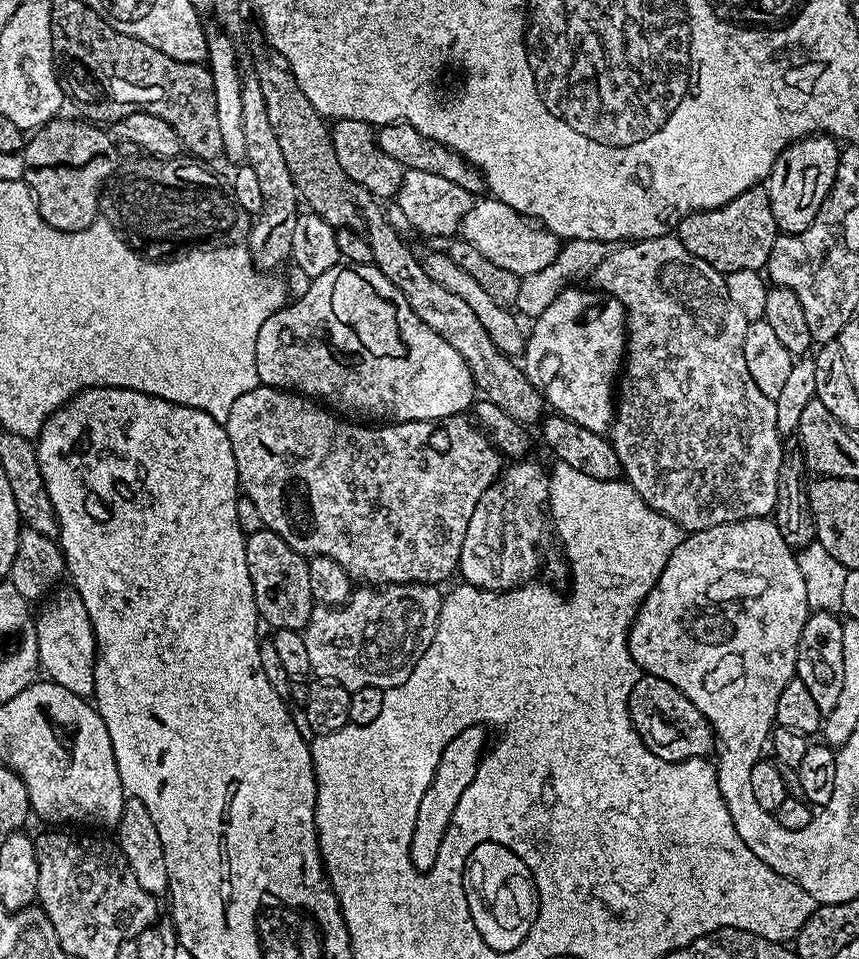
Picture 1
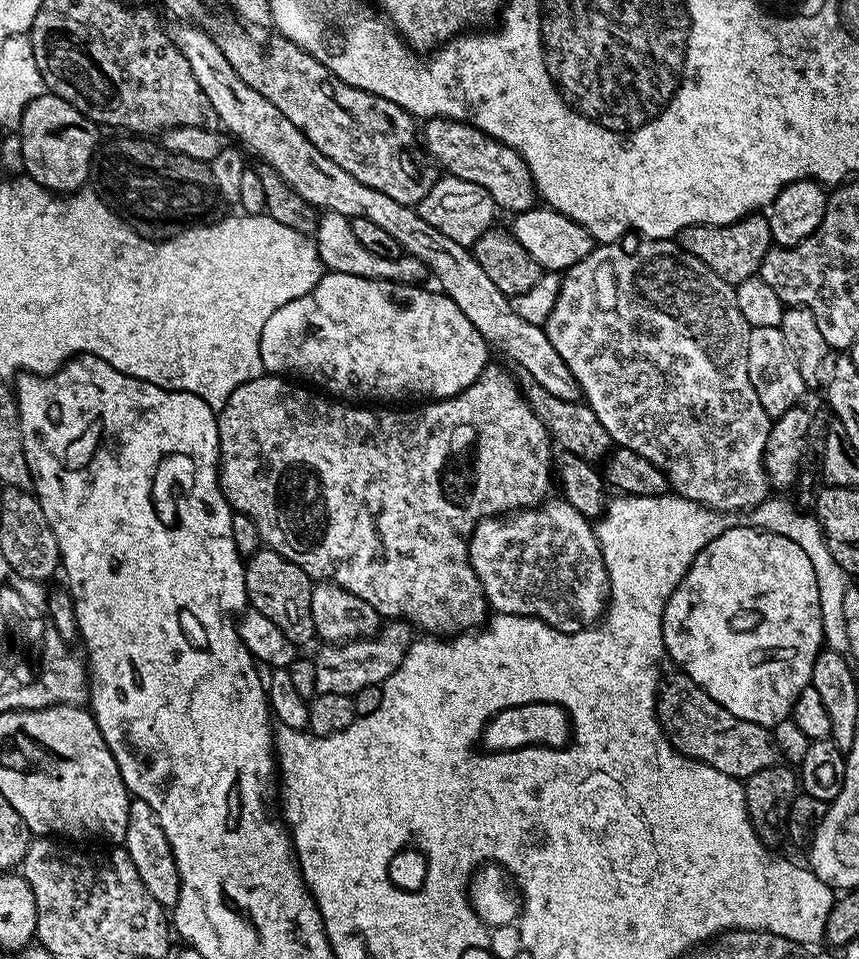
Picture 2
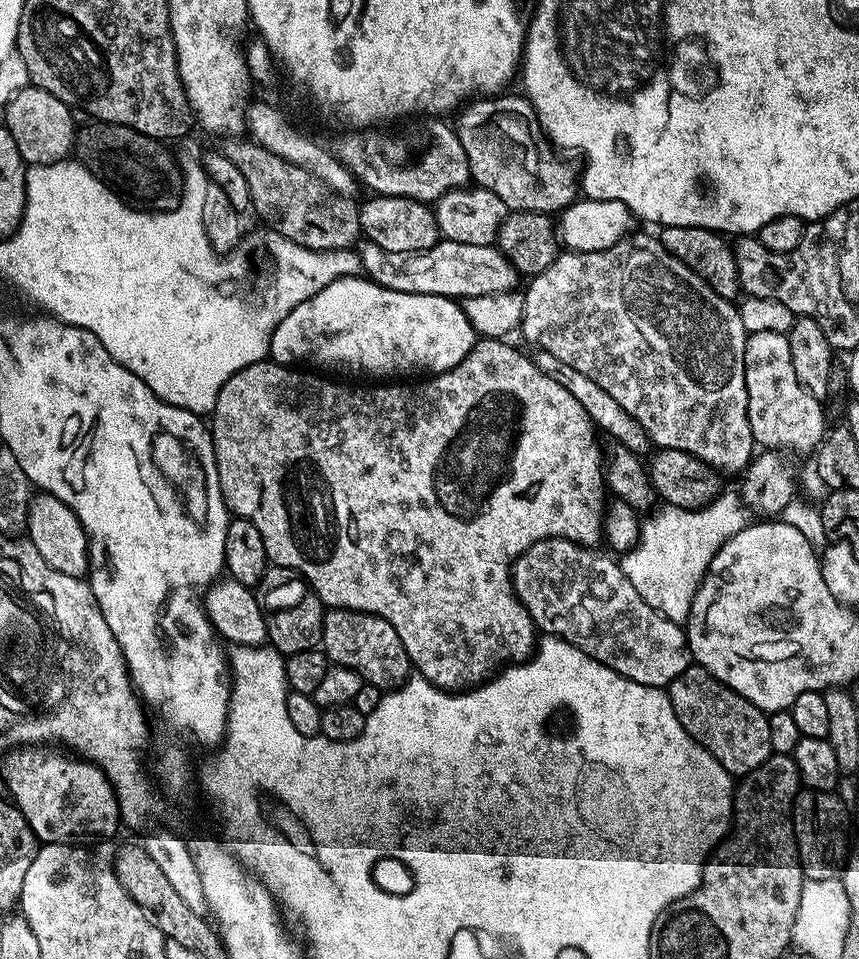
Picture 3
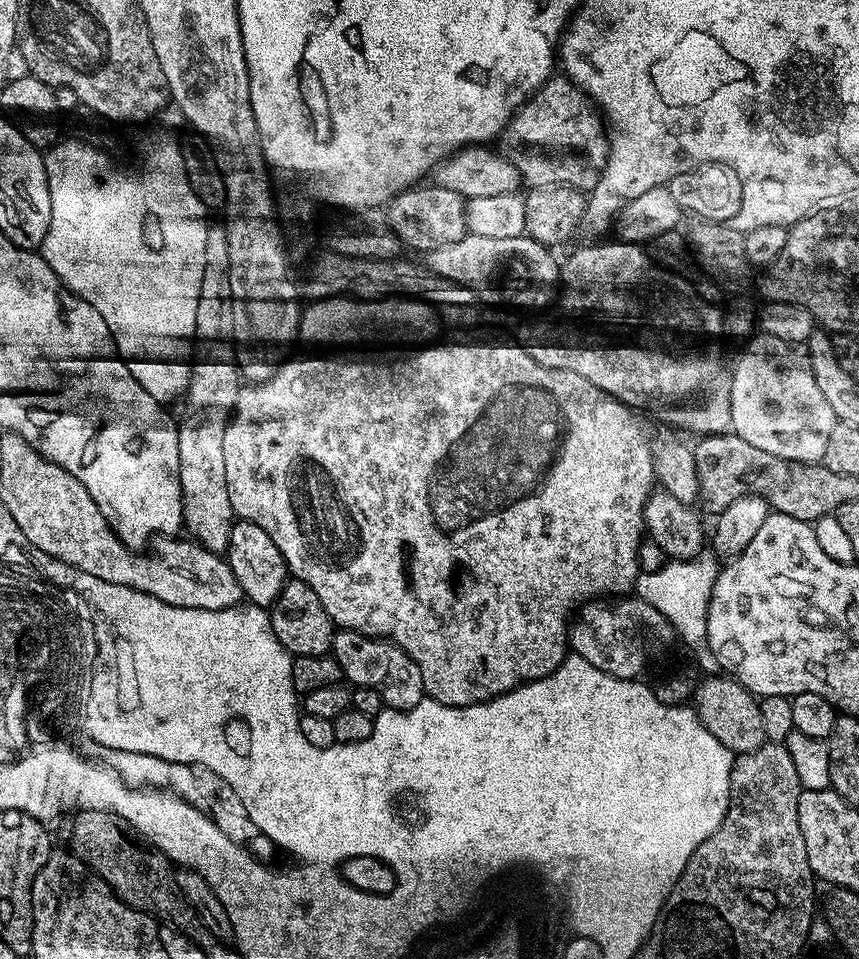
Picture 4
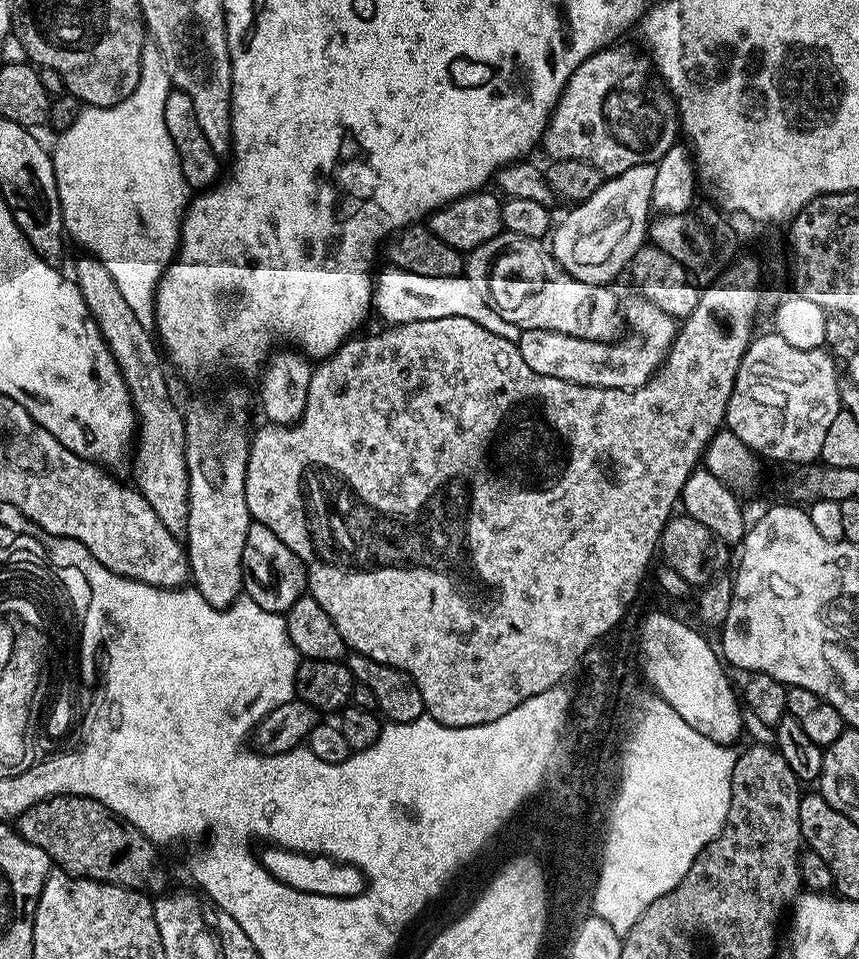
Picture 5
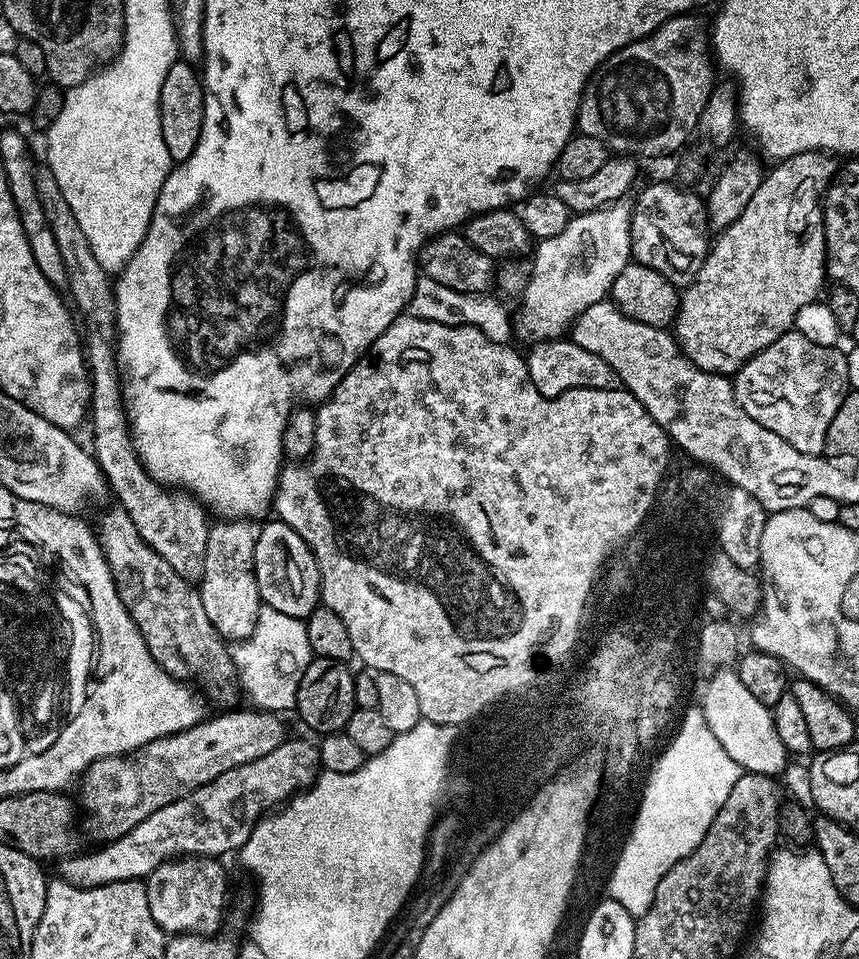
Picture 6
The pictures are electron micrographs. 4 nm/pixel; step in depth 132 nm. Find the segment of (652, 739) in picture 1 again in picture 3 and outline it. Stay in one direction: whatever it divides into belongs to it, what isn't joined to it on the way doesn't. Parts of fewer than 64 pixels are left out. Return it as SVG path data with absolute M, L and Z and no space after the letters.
M693 666L686 669L668 684L666 691L670 706L674 706L674 714L678 714L678 722L682 722L684 729L733 777L743 778L758 770L758 766L774 754L770 746L769 713L742 698L705 668Z

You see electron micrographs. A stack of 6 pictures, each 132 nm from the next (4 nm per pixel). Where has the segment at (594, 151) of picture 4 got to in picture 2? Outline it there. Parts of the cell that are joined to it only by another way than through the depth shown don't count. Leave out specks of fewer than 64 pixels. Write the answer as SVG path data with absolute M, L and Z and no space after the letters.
M442 116L425 119L422 124L422 144L429 157L447 175L460 176L466 182L474 182L485 188L494 198L497 209L504 211L505 208L506 211L510 212L509 214L517 214L532 208L537 203L536 183L532 181L532 175L526 162L521 156L517 156L511 148L505 148L502 141L488 136L482 130L475 128L473 124L466 124L463 120L445 120Z

